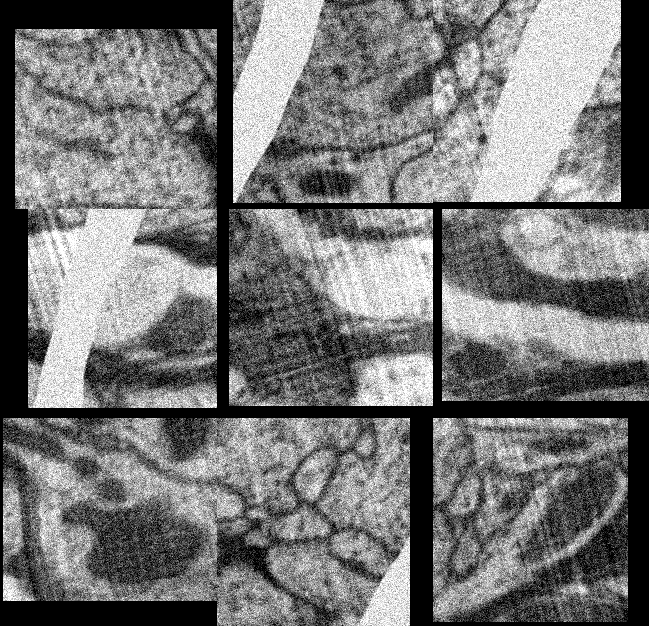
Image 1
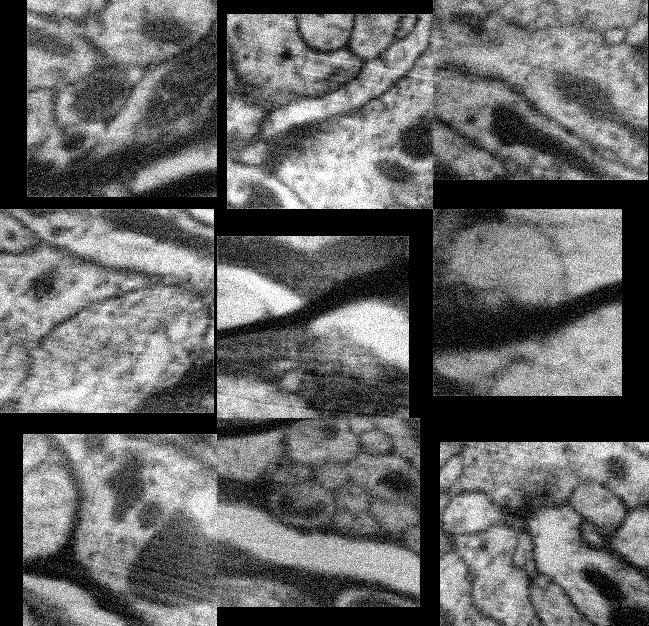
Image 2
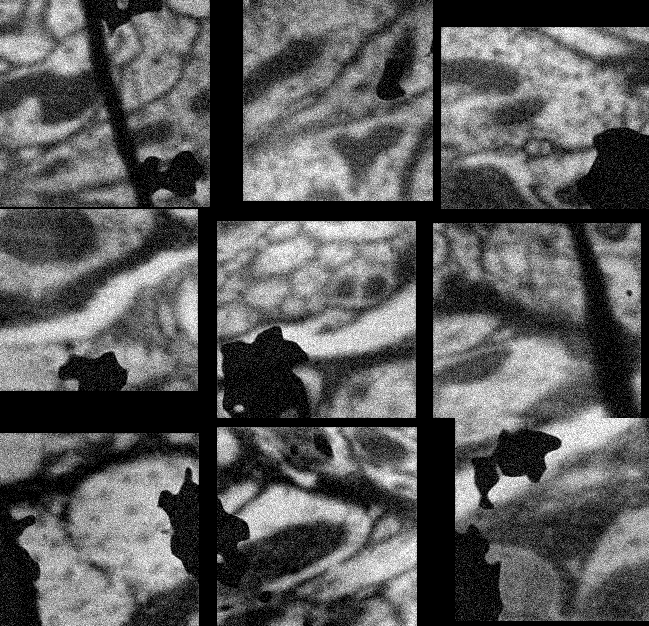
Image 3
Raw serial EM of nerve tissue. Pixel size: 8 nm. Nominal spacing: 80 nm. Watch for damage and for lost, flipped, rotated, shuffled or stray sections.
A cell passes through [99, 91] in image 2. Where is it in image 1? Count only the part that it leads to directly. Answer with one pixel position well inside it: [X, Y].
[503, 497]

